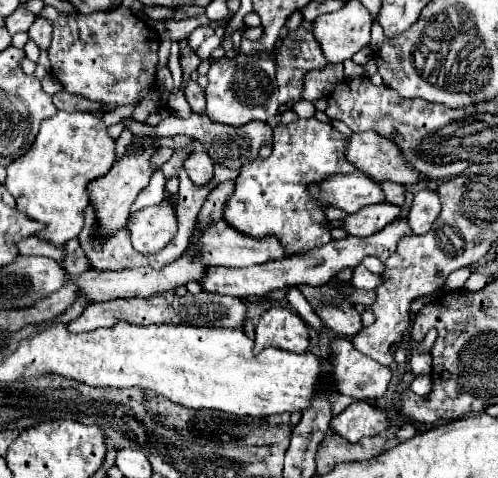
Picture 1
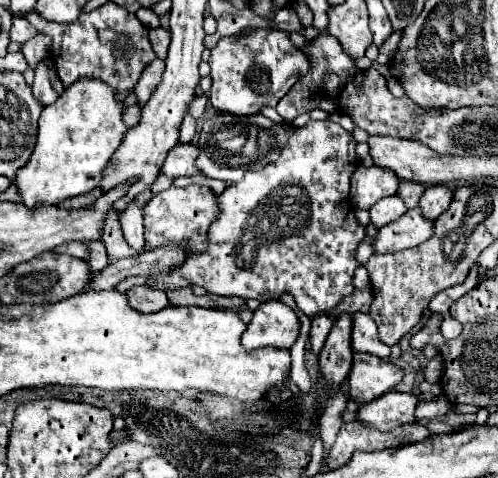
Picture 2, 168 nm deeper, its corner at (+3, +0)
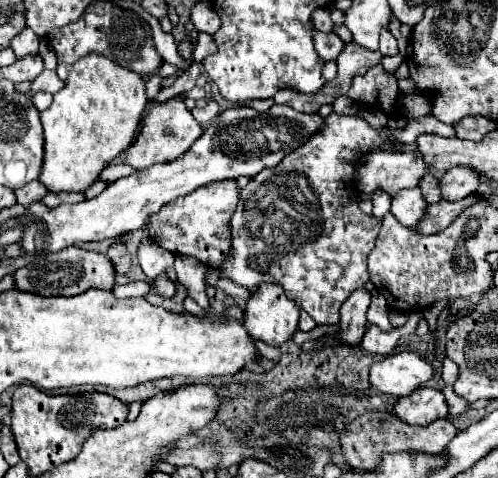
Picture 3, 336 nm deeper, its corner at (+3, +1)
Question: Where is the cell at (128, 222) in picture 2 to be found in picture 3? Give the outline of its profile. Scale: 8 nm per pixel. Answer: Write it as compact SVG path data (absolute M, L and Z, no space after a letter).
M145 237L139 245L139 263L141 263L141 269L147 275L147 279L155 281L165 269L173 267L175 255L169 253L167 249L161 249L159 245L155 245L155 241Z

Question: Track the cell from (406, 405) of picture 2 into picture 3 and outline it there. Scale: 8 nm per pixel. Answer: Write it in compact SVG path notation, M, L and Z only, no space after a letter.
M419 387L415 393L399 399L395 405L395 415L411 425L429 425L439 417L447 417L447 401L441 391L431 387Z

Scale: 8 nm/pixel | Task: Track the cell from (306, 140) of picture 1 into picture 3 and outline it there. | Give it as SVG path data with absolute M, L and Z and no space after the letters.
M331 113L327 117L327 129L323 129L323 133L317 133L315 137L311 137L311 141L307 141L307 145L295 149L293 155L285 157L277 169L265 169L263 173L257 173L253 177L253 181L241 191L241 199L239 199L239 205L237 205L237 211L233 213L231 217L231 231L233 231L233 247L231 247L231 253L227 257L227 261L221 265L221 275L223 277L229 277L233 279L235 283L243 285L245 289L253 291L259 283L277 283L285 289L287 297L291 301L297 303L299 309L307 311L315 323L319 325L337 325L339 323L339 309L341 305L345 303L345 299L359 287L363 287L367 281L369 281L369 271L367 271L367 255L371 253L371 249L375 247L375 239L379 235L379 229L381 229L381 221L373 215L365 215L359 205L357 205L357 193L355 193L355 163L359 159L359 155L363 153L369 153L373 149L373 145L383 145L383 151L389 151L389 153L397 153L397 149L401 147L401 143L397 141L389 141L389 135L391 135L391 129L385 125L381 129L375 129L371 127L363 117L359 115L337 115L337 113Z

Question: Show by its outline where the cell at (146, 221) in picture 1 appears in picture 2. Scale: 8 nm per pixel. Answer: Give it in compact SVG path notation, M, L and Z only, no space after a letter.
M187 186L187 188L167 188L165 192L159 192L153 196L145 208L145 250L159 248L169 242L181 242L191 240L191 250L205 250L207 248L207 226L217 214L217 202L215 194L207 186Z

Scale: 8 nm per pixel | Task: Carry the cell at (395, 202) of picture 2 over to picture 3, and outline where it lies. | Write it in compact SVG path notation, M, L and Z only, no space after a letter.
M403 189L403 193L393 195L391 203L391 213L397 217L399 223L407 227L415 227L425 215L427 215L427 201L423 193L415 189Z

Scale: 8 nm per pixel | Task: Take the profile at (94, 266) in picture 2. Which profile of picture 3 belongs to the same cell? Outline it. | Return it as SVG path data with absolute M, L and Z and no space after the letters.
M113 245L113 247L107 251L107 255L109 255L111 263L115 265L117 273L127 275L127 273L131 271L131 255L129 255L129 251L127 251L125 245Z

